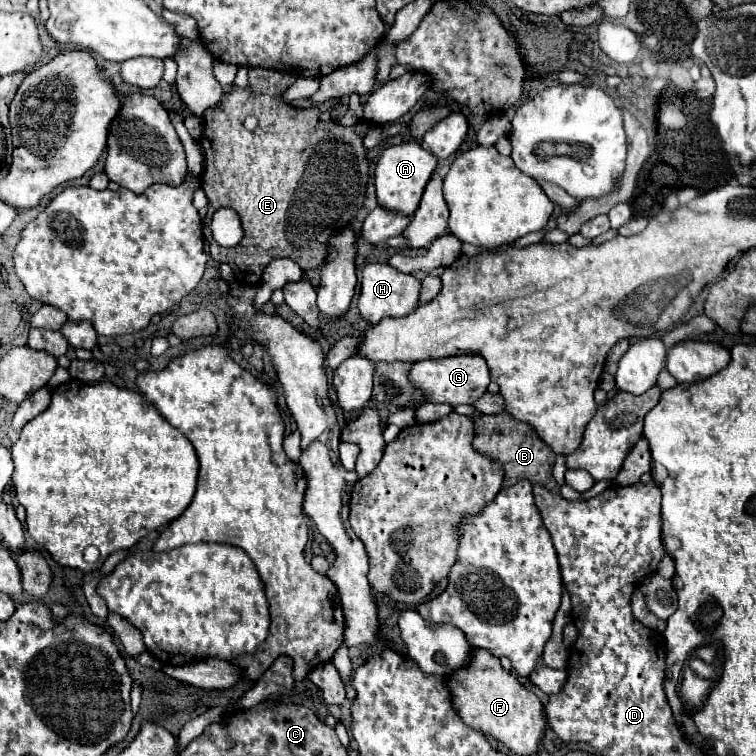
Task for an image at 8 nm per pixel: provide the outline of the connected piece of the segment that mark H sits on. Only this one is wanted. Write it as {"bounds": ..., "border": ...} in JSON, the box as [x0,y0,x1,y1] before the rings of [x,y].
{"bounds":[357,263,421,325],"border":[[[367,263],[363,269],[357,309],[361,317],[371,325],[379,323],[383,317],[403,317],[417,307],[419,289],[421,289],[421,281],[415,279],[413,275],[405,275],[387,263]]]}

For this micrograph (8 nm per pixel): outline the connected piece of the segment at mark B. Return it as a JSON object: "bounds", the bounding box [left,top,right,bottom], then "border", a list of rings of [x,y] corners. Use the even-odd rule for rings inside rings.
{"bounds":[473,411,557,489],"border":[[[501,411],[495,415],[479,415],[473,417],[475,423],[475,439],[473,439],[473,447],[479,453],[487,453],[493,459],[501,461],[503,469],[505,469],[505,481],[503,487],[513,485],[521,479],[531,481],[533,485],[545,485],[547,489],[553,489],[557,483],[551,475],[553,463],[555,463],[555,453],[551,453],[551,449],[547,449],[547,445],[543,445],[543,441],[539,441],[539,437],[535,437],[535,431],[523,423],[523,421],[515,421],[509,413]]]}

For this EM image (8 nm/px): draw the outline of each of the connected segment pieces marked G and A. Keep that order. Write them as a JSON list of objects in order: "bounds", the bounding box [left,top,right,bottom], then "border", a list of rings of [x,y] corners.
[{"bounds":[411,355,489,405],"border":[[[455,355],[443,359],[425,359],[413,365],[411,383],[425,393],[425,401],[447,405],[473,405],[489,385],[489,367],[481,355]]]},{"bounds":[375,141,437,215],"border":[[[405,141],[401,145],[391,145],[383,151],[377,167],[375,167],[375,187],[379,205],[389,211],[399,211],[403,215],[413,215],[419,207],[423,189],[431,179],[437,167],[437,157],[423,149],[417,141]]]}]

